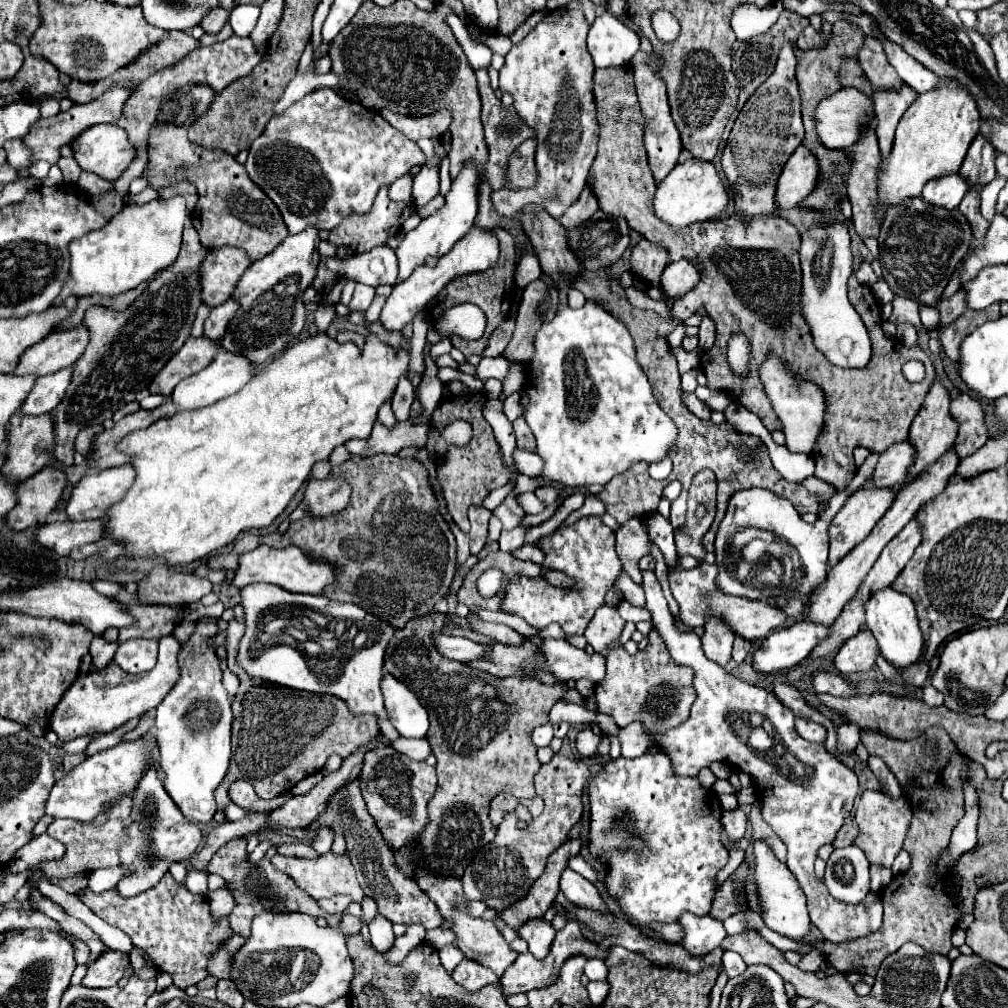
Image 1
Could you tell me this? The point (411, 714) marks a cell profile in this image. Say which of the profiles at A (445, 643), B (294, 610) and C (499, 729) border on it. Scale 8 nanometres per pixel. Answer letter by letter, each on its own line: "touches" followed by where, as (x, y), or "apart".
A: apart
B: touches (382, 696)
C: touches (416, 698)

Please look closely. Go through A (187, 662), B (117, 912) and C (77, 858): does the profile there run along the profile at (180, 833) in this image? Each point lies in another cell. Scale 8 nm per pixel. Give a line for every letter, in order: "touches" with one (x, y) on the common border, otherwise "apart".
A: touches (173, 800)
B: touches (141, 892)
C: touches (123, 831)

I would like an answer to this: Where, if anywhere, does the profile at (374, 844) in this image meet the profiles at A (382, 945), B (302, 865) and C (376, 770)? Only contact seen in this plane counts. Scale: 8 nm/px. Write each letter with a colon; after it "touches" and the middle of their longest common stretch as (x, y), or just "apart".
A: touches (386, 918)
B: touches (356, 872)
C: touches (368, 811)

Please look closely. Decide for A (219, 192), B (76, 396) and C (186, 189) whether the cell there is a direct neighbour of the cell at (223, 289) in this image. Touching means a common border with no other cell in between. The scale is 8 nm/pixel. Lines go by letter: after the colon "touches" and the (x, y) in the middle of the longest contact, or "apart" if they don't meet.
A: touches (234, 246)
B: touches (200, 277)
C: apart

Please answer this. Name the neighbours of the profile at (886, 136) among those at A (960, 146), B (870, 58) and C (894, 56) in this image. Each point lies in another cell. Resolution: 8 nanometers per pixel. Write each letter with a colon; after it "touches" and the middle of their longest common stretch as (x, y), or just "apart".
A: touches (896, 126)
B: touches (888, 88)
C: touches (911, 86)

